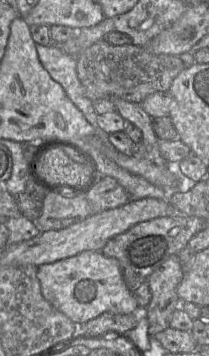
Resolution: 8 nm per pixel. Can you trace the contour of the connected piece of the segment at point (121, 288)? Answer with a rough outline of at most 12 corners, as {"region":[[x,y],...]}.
{"region":[[101,251],[38,266],[43,297],[78,327],[136,314],[118,260]]}

